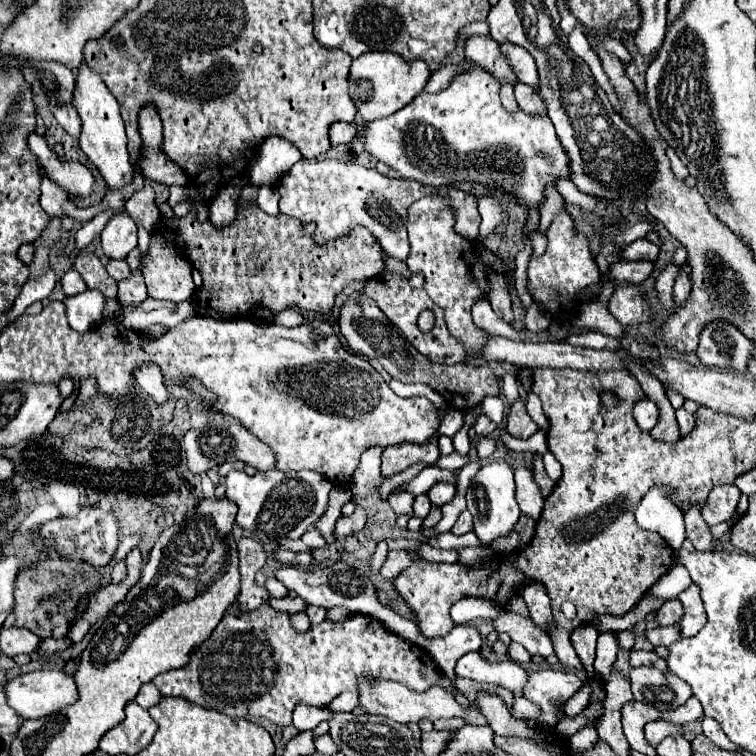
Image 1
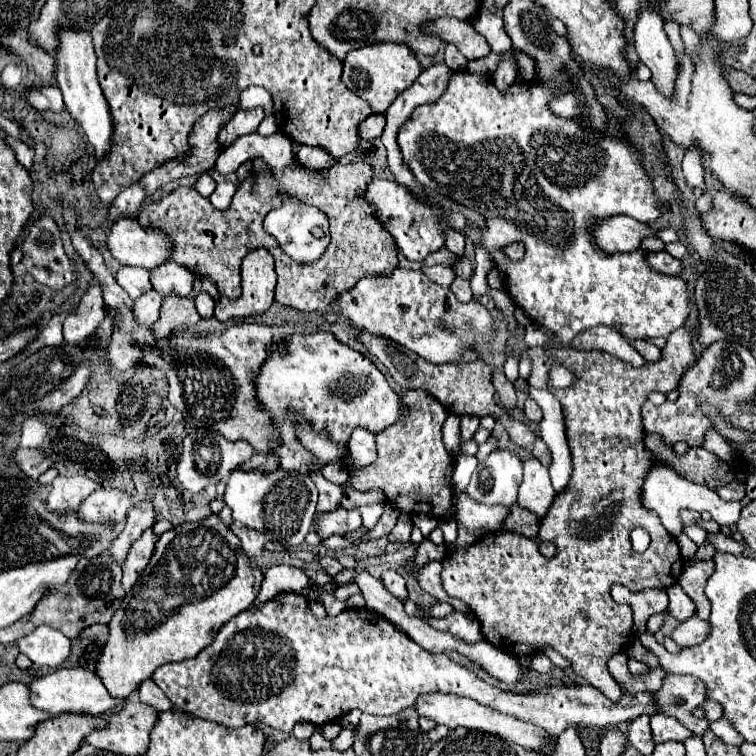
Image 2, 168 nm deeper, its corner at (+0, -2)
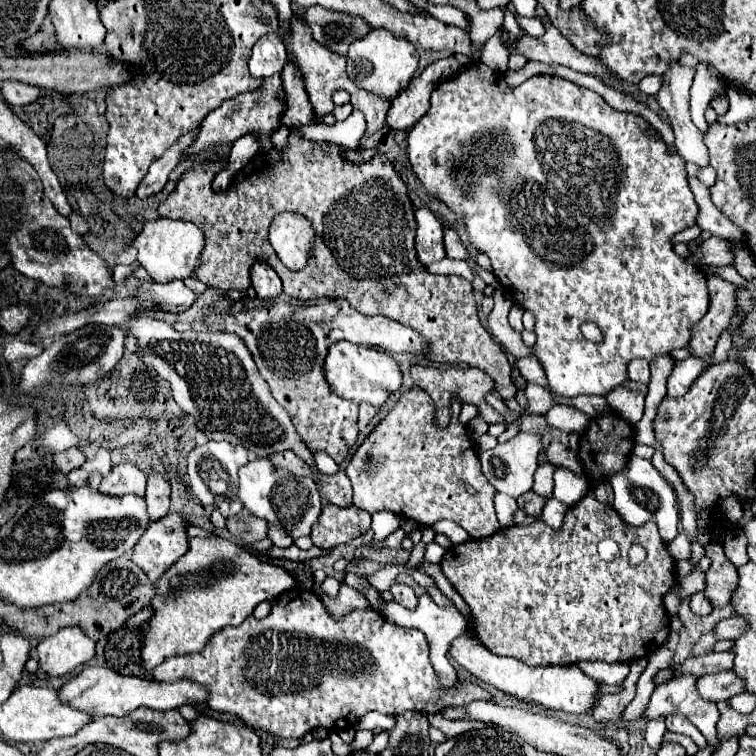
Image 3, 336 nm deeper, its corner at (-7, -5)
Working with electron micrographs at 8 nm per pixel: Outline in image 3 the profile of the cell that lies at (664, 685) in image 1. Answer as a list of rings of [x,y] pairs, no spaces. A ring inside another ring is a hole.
[[[720,671],[712,675],[704,675],[696,681],[696,689],[700,697],[706,701],[724,701],[744,691],[744,683],[732,671]]]

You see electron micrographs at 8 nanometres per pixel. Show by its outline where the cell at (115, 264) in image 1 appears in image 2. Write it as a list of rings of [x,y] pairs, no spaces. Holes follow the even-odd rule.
[[[121,266],[117,272],[117,284],[133,298],[137,300],[141,294],[149,292],[151,286],[151,278],[147,270],[137,270],[135,266]]]

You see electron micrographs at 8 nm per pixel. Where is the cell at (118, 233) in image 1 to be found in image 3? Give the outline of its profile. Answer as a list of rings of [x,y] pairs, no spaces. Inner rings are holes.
[[[156,219],[144,223],[142,231],[134,237],[132,247],[138,251],[136,261],[148,271],[154,281],[162,283],[172,279],[186,279],[194,273],[194,267],[198,265],[198,255],[204,247],[204,235],[194,223],[176,219]]]

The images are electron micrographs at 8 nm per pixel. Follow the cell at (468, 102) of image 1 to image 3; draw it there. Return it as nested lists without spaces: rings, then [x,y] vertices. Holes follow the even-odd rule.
[[[472,63],[464,67],[456,77],[440,83],[430,97],[428,113],[408,131],[408,161],[430,191],[430,195],[444,201],[462,221],[466,223],[466,231],[470,235],[472,245],[490,257],[494,275],[508,289],[514,303],[522,309],[530,311],[536,317],[536,357],[544,367],[548,387],[564,397],[578,397],[578,395],[606,395],[612,387],[620,385],[628,379],[626,363],[642,357],[650,361],[654,355],[666,355],[672,349],[682,349],[688,343],[690,327],[704,317],[708,311],[708,287],[706,277],[700,269],[686,263],[680,255],[672,251],[672,235],[692,227],[698,217],[698,205],[694,201],[694,193],[688,187],[688,175],[684,169],[684,159],[680,155],[668,153],[668,147],[662,139],[654,139],[654,129],[646,131],[650,125],[634,115],[622,113],[612,109],[598,93],[578,87],[572,81],[554,77],[554,75],[534,75],[518,87],[510,87],[500,71],[492,71],[484,63]],[[592,321],[596,323],[602,333],[602,343],[588,341],[580,325]]]

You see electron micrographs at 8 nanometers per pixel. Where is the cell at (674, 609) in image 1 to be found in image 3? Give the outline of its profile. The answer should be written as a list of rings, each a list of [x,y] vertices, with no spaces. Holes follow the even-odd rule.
[[[694,593],[690,599],[690,609],[694,615],[708,615],[712,611],[712,605],[706,601],[704,593]]]

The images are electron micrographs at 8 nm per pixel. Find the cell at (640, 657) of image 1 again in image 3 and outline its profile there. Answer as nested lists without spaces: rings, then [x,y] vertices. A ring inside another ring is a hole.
[[[648,657],[640,659],[640,661],[630,661],[630,673],[622,683],[622,691],[614,693],[614,695],[606,695],[606,693],[596,695],[596,705],[592,707],[592,715],[596,721],[610,723],[622,715],[626,705],[636,695],[636,683],[638,683],[638,677],[642,675],[642,671],[646,669],[646,665],[648,665]]]

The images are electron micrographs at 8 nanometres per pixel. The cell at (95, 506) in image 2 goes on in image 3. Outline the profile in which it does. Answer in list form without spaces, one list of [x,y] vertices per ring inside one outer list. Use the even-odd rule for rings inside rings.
[[[120,463],[110,471],[106,479],[102,479],[98,491],[110,497],[122,497],[128,493],[136,493],[144,497],[146,475],[132,463]]]

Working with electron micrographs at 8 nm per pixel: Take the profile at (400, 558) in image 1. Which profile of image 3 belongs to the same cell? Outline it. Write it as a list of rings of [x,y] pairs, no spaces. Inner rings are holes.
[[[394,583],[394,585],[390,587],[390,593],[394,595],[394,601],[400,603],[400,605],[404,605],[406,609],[414,609],[416,603],[418,603],[418,599],[416,599],[416,595],[414,595],[414,589],[412,589],[410,585]]]

